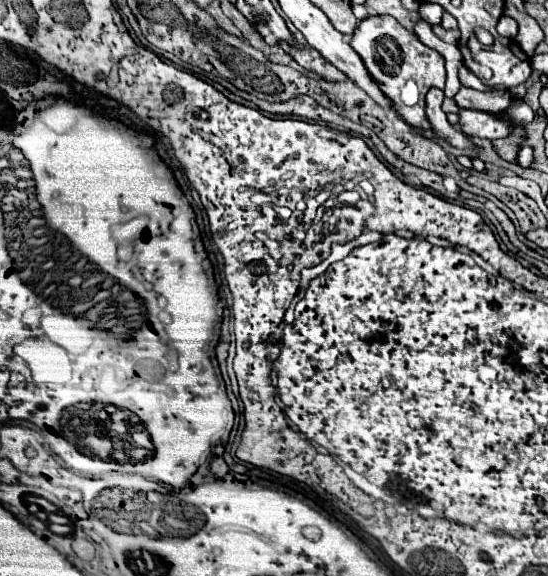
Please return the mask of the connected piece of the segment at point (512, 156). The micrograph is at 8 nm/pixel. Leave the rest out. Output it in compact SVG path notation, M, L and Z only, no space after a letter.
M514 126L506 138L492 140L494 152L496 152L502 160L518 164L518 148L522 146L522 144L520 144L522 138L526 138L526 130L524 130L524 126Z

